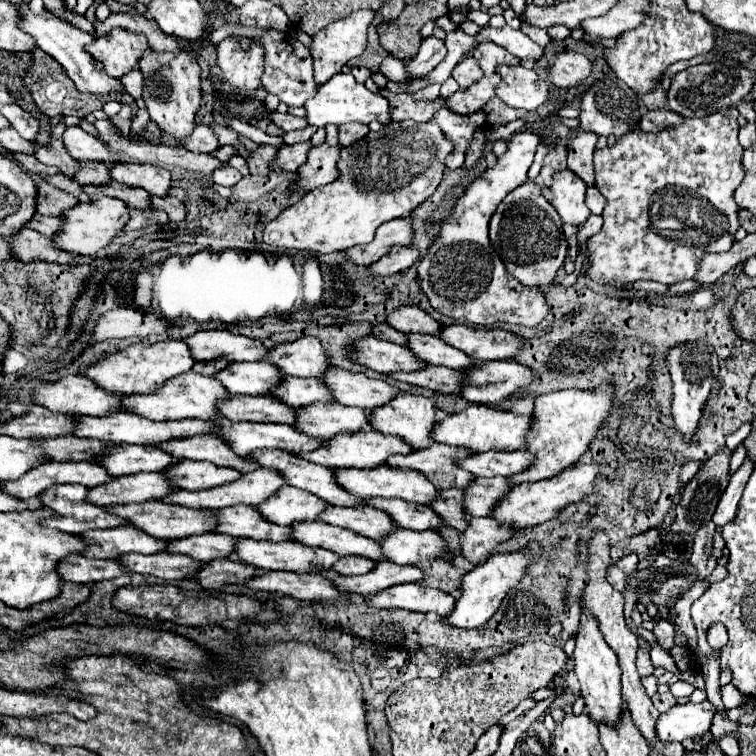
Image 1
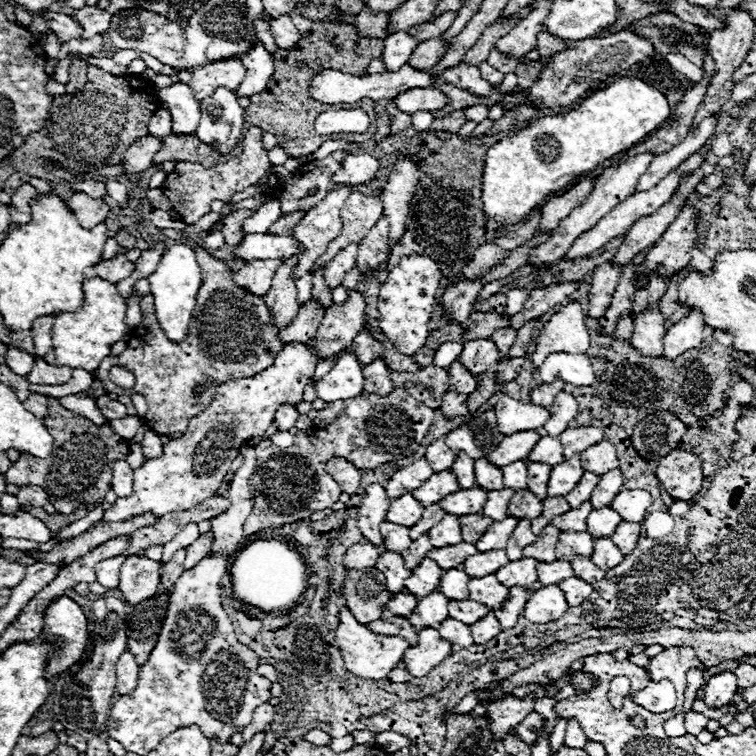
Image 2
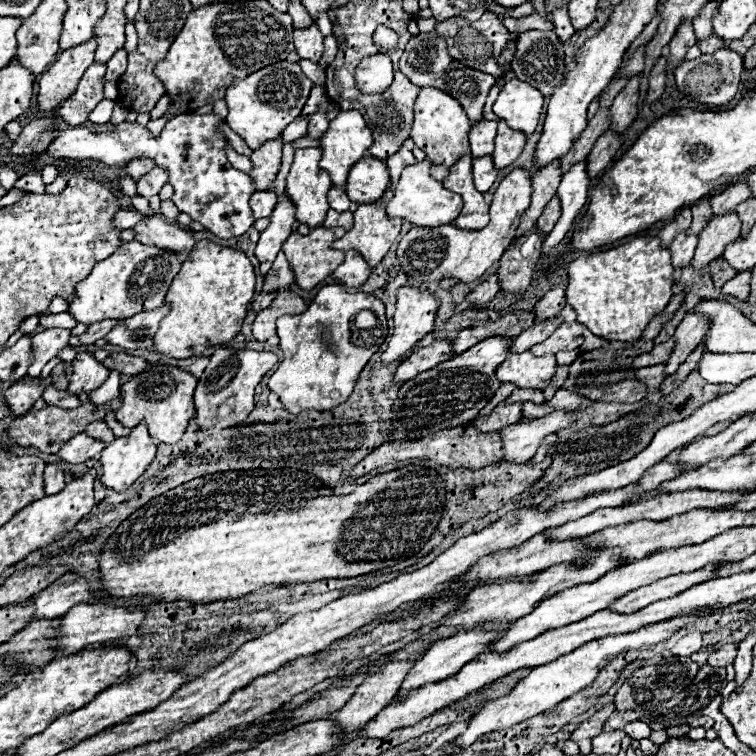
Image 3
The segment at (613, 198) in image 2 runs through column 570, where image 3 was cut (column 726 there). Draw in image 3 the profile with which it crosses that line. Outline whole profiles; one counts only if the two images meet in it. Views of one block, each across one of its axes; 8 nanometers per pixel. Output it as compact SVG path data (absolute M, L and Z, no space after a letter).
M730 210L722 216L712 216L708 226L698 236L696 254L692 260L694 268L704 268L718 256L722 256L726 244L734 242L740 236L740 220L736 210Z

